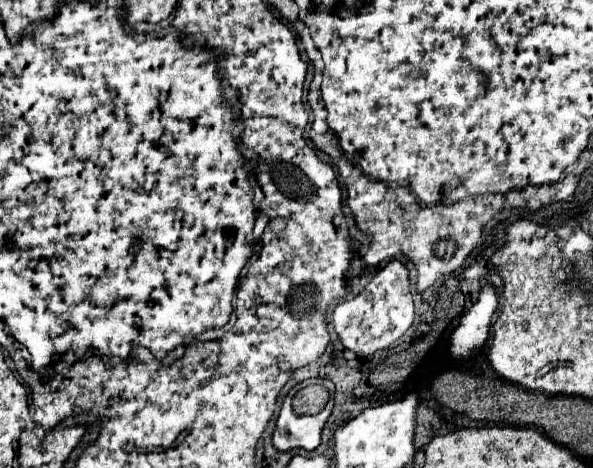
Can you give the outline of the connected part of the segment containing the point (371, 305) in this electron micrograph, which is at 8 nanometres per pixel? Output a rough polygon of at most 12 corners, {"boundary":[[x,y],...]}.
{"boundary":[[391,260],[331,324],[357,356],[413,324],[407,268]]}

